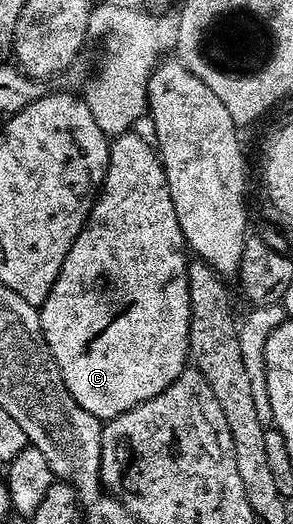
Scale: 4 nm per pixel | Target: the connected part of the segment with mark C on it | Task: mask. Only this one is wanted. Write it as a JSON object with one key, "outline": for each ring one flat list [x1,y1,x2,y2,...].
{"outline":[[131,131,122,133,109,144,108,169,104,184,92,207,92,213,84,224,84,229,74,239,70,251,60,268,60,277,54,283,50,295,43,305,39,306,40,326,44,332,46,343,62,371,63,381,70,391,71,397,90,414,101,421,114,418,125,413,143,401,149,401,166,387,170,387,178,379,178,375,189,364,188,336,190,335,190,291,188,290,188,263,190,257,186,252,182,227,178,223,178,215,174,211,174,199,170,199,170,187,166,181,164,165,161,164,157,150,138,138]]}

